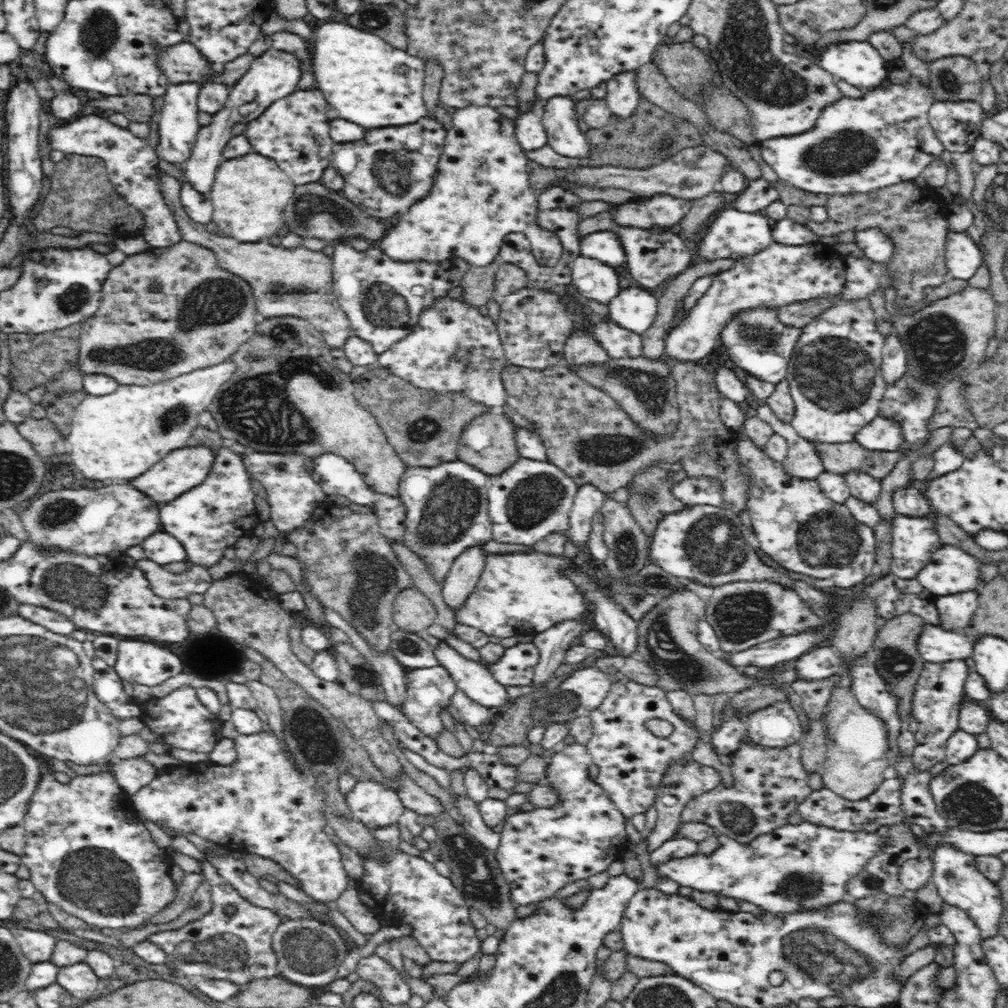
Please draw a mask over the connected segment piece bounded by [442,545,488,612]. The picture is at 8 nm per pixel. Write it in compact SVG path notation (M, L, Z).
M475 545L454 560L442 588L444 603L450 610L456 612L472 594L486 568L486 556L482 546Z

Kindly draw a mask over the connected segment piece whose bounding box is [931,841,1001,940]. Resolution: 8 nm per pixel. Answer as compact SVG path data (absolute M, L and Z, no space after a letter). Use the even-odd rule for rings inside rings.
M950 841L938 843L933 850L931 881L936 885L940 898L967 912L978 925L983 940L998 936L997 922L1001 916L1001 900L996 883L980 872L971 853L964 852Z

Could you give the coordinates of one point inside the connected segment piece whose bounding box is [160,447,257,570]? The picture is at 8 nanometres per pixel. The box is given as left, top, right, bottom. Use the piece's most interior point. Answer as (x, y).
(208, 518)

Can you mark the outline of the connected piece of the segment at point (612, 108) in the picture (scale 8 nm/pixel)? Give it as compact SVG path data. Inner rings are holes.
M623 73L608 80L603 86L606 92L603 98L610 112L614 112L620 118L634 116L639 110L641 95L637 88L636 73Z

